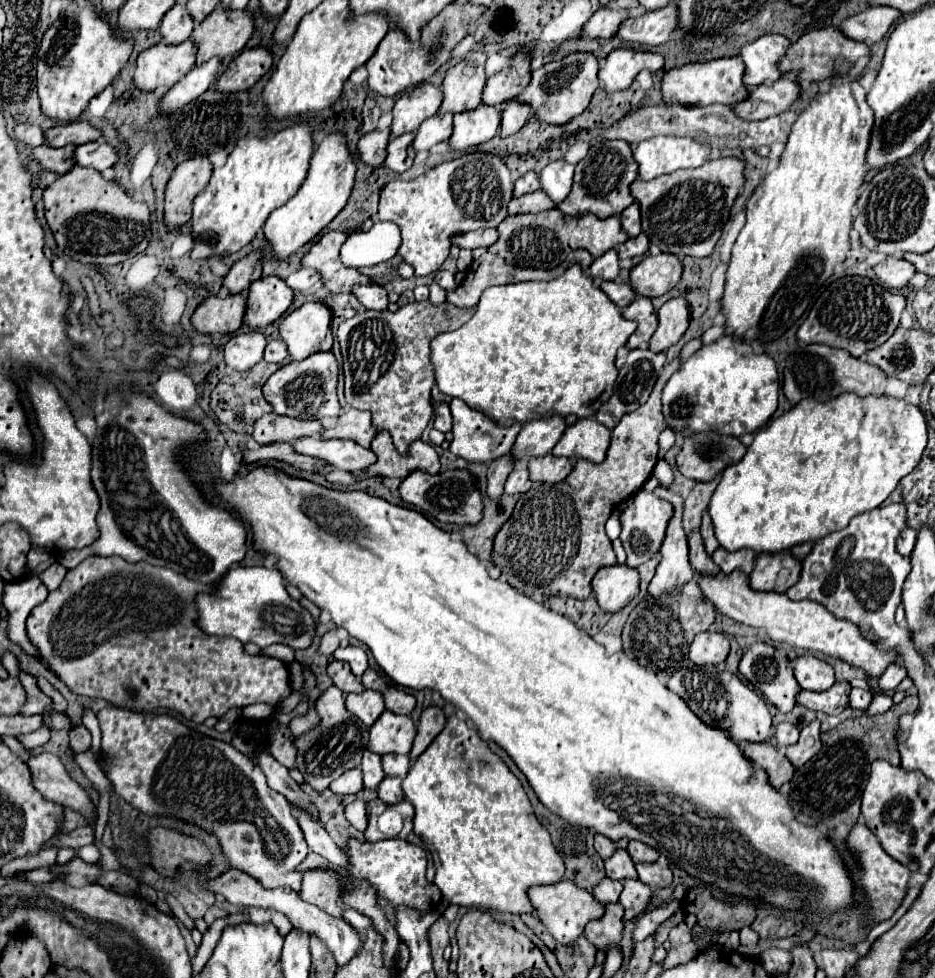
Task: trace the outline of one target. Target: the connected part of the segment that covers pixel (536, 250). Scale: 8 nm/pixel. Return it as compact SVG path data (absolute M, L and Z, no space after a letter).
M557 208L541 212L541 214L517 214L507 216L499 226L499 240L489 248L489 252L501 256L509 264L517 264L519 268L557 268L571 250L585 248L593 258L599 258L603 252L617 248L627 240L625 232L621 232L621 222L617 216L599 220L593 214L583 216L565 216Z

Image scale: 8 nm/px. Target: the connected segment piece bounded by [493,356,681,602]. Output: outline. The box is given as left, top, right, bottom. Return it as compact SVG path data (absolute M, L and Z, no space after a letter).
M679 356L673 358L661 372L649 400L639 406L637 410L625 414L621 422L615 426L611 436L611 446L607 450L607 456L601 464L591 464L585 460L579 460L573 468L573 472L557 484L541 484L531 488L515 506L511 518L503 524L503 528L495 536L495 548L493 548L493 562L501 570L501 578L507 580L517 592L535 598L541 602L549 596L571 596L571 598L589 598L591 596L591 578L595 572L603 566L617 564L615 552L611 548L611 540L605 534L605 522L619 506L621 502L627 502L633 498L645 480L651 476L657 456L659 456L659 434L667 428L667 422L661 412L661 390L669 376L679 368L681 360Z

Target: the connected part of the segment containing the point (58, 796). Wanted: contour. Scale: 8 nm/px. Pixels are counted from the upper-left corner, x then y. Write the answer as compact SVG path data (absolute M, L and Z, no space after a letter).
M41 752L37 756L29 756L27 766L37 792L41 792L45 798L61 806L71 806L75 810L81 810L87 816L87 820L93 818L95 808L91 800L83 792L83 788L69 778L65 766L55 754Z

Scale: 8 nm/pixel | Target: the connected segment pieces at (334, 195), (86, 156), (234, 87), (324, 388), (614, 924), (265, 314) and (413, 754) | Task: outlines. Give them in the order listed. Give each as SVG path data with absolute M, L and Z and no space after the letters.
M333 132L323 138L323 142L315 148L311 158L309 174L299 188L299 192L281 208L271 212L267 218L263 232L273 250L273 256L287 258L297 252L303 244L313 240L347 204L353 182L355 182L357 166L347 148L347 138L343 132Z
M87 142L77 148L75 160L79 162L79 166L91 166L103 172L119 162L119 152L107 142Z
M245 48L223 72L217 88L227 92L249 90L269 68L273 66L273 56L265 48Z
M315 352L301 362L289 362L281 366L263 388L265 400L273 406L275 414L299 418L299 420L321 420L325 416L339 416L337 400L337 360L333 352Z
M605 904L605 914L599 920L593 920L585 926L585 936L597 948L605 950L611 942L621 942L623 934L623 908L621 904Z
M265 276L255 280L249 286L245 324L251 328L263 328L275 322L293 300L293 290L285 284L285 280L277 276Z
M429 706L427 710L423 710L421 720L419 720L419 728L417 728L417 736L415 736L415 742L413 742L413 748L409 752L411 762L415 762L427 750L427 746L441 732L441 728L445 728L445 722L447 722L447 718L445 718L441 708Z

